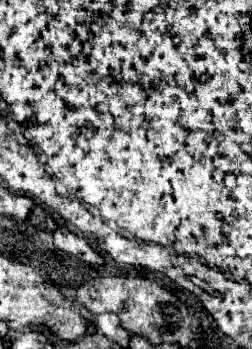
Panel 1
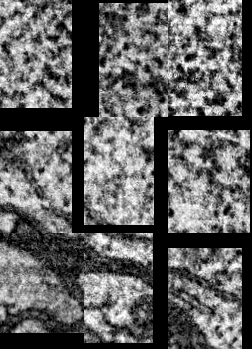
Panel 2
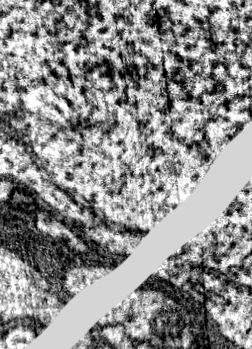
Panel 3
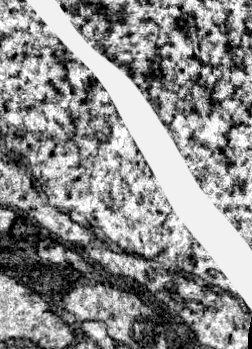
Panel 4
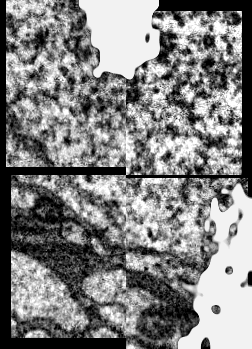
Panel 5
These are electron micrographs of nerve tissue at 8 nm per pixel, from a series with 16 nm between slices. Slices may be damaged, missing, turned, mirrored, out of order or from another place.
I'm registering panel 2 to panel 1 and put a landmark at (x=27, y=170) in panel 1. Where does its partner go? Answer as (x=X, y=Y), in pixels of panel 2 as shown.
(x=14, y=184)

